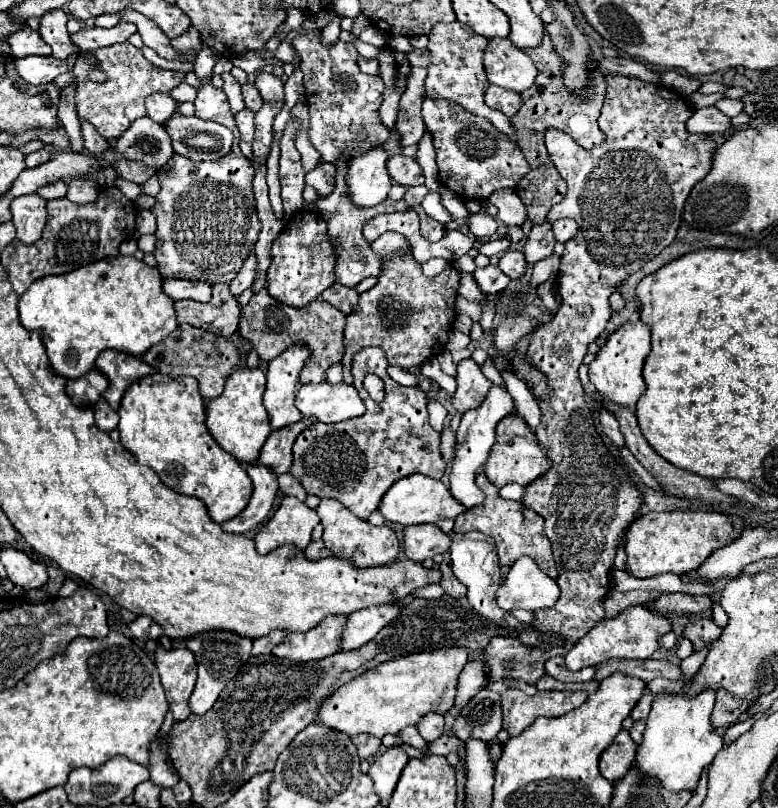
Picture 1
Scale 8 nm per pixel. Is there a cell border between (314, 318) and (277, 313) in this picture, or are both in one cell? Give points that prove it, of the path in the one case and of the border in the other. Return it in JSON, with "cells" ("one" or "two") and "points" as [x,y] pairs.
{"cells":"one","points":[[279,312]]}

